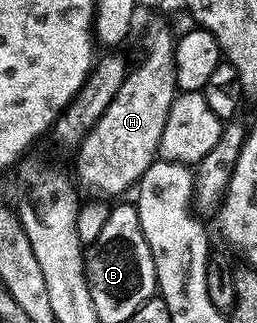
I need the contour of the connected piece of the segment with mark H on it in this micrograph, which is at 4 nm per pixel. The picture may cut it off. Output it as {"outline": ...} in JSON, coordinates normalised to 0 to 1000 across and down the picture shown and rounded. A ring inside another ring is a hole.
{"outline":[[[588,71],[560,90],[556,173],[541,198],[498,217],[471,276],[455,276],[455,300],[424,313],[409,350],[393,350],[393,375],[362,387],[304,461],[292,529],[319,588],[327,579],[370,604],[463,604],[506,579],[514,588],[564,523],[607,502],[642,372],[689,291],[681,124],[661,90],[619,71]]]}

